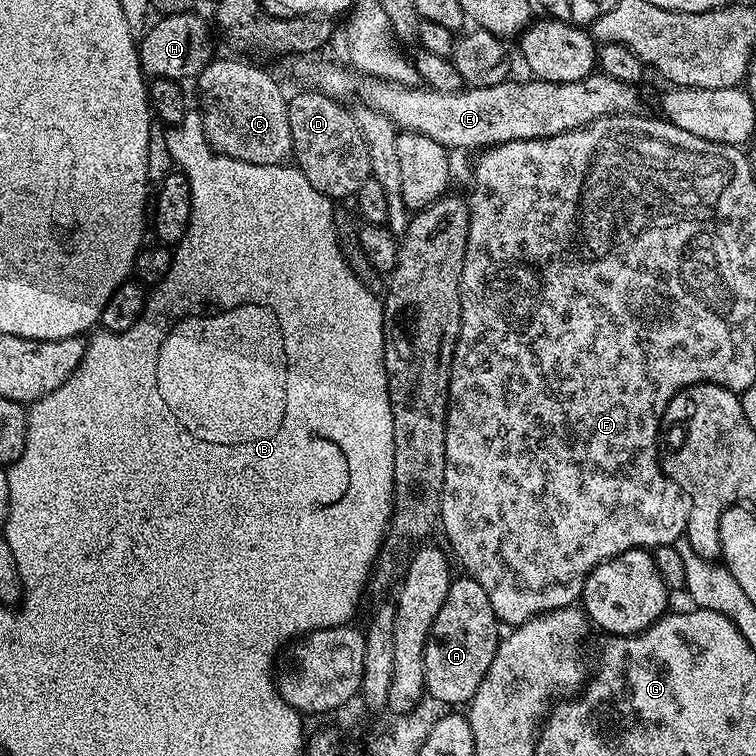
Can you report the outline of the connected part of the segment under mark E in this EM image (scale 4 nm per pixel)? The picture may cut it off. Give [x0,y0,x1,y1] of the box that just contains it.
[295,58,641,150]

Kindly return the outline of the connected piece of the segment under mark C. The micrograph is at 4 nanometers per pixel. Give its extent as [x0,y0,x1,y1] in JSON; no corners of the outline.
[196,58,294,165]

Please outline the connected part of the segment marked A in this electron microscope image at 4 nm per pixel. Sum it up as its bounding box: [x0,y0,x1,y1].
[424,575,502,706]

